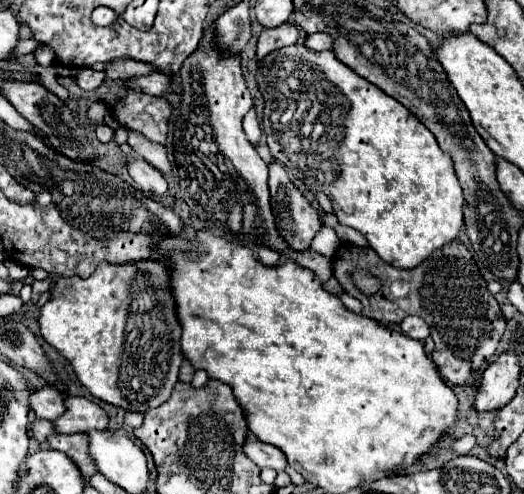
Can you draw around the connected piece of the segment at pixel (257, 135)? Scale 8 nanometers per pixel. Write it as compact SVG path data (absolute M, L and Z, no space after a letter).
M253 109L245 115L243 129L245 129L245 135L247 135L247 139L251 141L251 145L257 147L257 143L259 143L259 139L261 139L261 129L259 129L259 123L257 123L257 117L255 117L255 111L253 111Z

